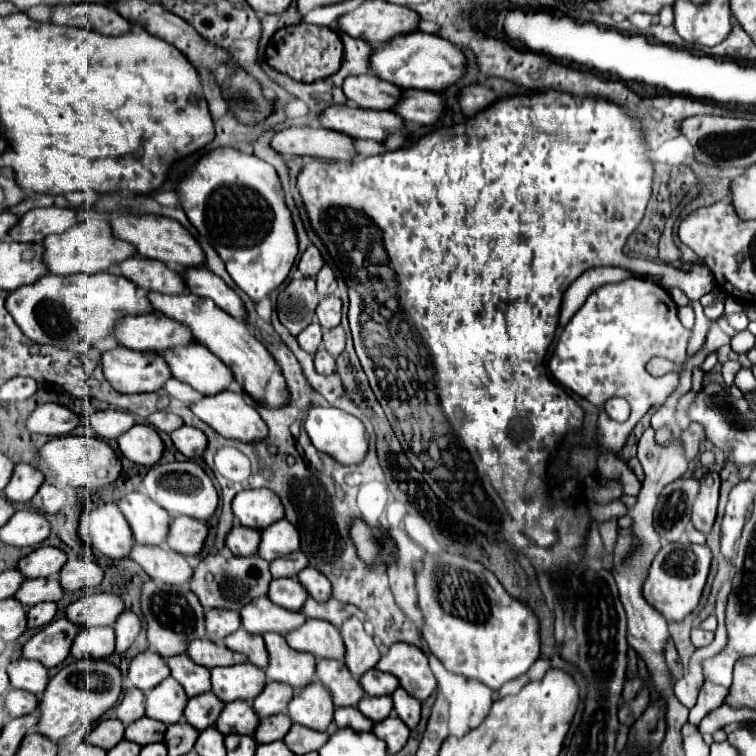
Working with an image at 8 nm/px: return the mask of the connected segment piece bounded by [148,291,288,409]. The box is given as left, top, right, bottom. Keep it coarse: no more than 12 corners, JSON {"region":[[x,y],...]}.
{"region":[[148,293],[256,401],[278,409],[286,381],[246,323],[212,299]]}

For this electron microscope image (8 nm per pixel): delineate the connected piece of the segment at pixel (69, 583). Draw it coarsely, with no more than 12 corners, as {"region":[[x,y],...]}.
{"region":[[88,559],[68,561],[60,569],[60,587],[74,593],[98,587],[102,569]]}

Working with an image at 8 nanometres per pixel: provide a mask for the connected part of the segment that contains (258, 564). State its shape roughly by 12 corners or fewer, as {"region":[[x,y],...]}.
{"region":[[230,557],[194,571],[202,607],[240,611],[266,595],[272,577],[260,557]]}

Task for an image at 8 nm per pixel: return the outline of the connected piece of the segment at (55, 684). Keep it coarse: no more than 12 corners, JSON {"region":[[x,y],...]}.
{"region":[[104,659],[62,667],[38,701],[52,741],[114,707],[120,671]]}

